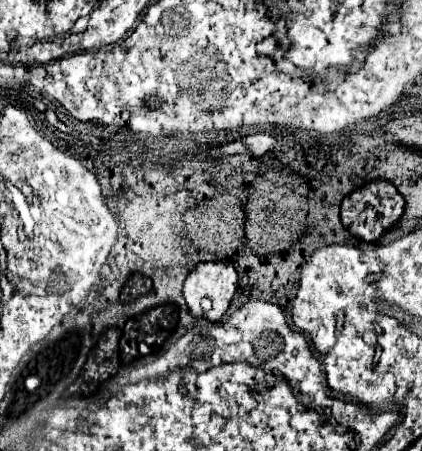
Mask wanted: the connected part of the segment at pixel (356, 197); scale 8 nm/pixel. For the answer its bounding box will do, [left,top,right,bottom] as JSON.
[341,179,405,243]

